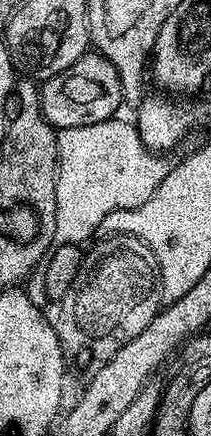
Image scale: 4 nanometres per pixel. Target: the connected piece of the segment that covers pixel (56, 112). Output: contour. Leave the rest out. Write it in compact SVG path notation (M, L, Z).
M88 51L72 67L60 71L41 84L39 90L44 117L55 130L68 127L88 127L92 123L109 121L124 102L122 80L110 60L97 51Z

